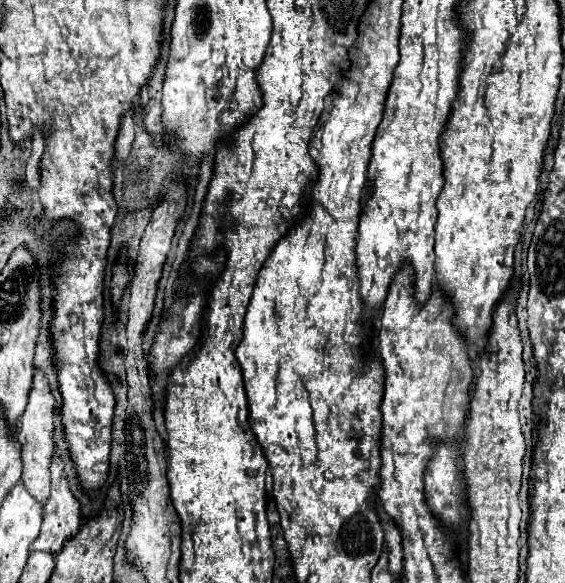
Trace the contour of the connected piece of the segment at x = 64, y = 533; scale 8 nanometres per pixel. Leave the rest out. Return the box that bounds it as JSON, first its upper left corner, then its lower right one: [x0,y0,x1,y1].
[30,456,80,554]

